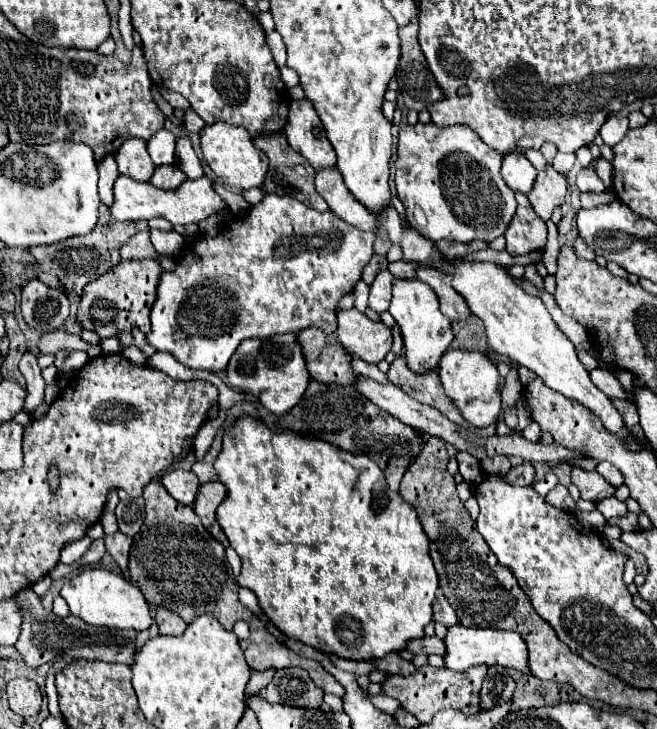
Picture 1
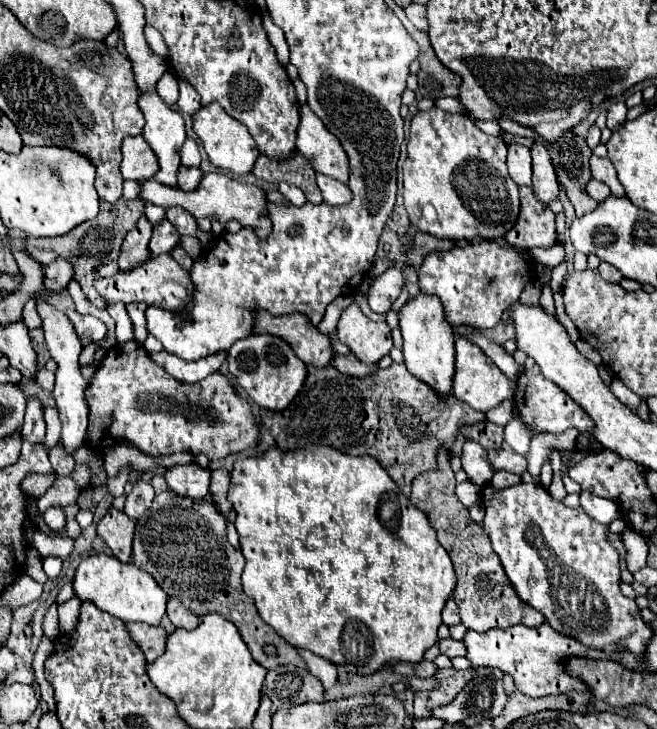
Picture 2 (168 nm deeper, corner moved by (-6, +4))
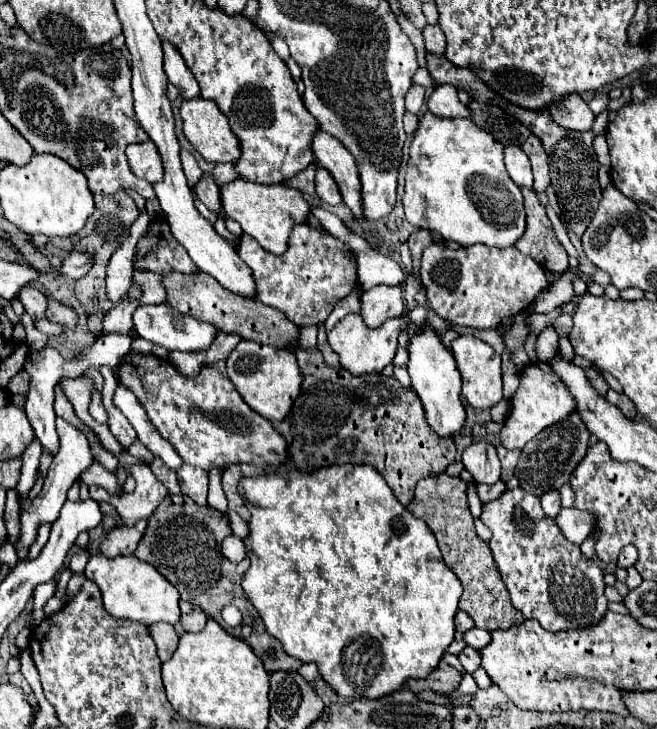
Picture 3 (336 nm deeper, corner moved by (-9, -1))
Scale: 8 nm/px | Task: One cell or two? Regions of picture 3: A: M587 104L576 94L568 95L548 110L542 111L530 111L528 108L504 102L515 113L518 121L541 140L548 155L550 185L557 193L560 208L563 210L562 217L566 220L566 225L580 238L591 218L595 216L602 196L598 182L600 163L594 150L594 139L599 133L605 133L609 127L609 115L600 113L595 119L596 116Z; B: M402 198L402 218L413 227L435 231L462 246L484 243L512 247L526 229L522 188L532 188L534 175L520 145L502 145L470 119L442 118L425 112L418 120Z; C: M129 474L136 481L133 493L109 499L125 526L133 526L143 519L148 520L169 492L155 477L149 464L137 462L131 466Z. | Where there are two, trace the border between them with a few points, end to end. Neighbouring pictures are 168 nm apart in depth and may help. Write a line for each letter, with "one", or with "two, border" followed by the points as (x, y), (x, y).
A: two, border (548, 110), (554, 122), (570, 130), (590, 130), (595, 119)
B: two, border (504, 146), (503, 163), (506, 173), (521, 188)
C: one

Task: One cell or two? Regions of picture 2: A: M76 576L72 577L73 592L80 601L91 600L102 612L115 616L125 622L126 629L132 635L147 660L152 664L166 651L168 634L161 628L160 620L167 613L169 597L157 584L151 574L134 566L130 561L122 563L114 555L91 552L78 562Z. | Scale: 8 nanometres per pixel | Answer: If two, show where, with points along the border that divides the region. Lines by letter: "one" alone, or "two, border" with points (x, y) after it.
A: two, border (125, 623), (144, 621), (158, 625)

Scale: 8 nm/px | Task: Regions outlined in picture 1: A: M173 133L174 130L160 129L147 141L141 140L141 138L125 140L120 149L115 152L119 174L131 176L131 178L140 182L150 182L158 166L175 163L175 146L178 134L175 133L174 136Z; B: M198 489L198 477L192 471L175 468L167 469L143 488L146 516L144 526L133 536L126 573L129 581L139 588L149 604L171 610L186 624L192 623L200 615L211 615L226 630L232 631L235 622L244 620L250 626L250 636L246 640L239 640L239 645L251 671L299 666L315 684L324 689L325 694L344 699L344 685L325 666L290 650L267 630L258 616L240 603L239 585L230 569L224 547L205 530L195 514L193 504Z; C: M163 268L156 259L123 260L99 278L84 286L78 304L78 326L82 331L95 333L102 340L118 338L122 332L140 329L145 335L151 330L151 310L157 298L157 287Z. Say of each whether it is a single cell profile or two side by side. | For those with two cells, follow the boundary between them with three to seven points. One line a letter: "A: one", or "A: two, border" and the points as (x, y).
A: two, border (147, 141), (147, 152), (151, 161), (157, 166)
B: two, border (158, 478), (163, 487), (176, 500), (183, 505), (192, 506)
C: one

